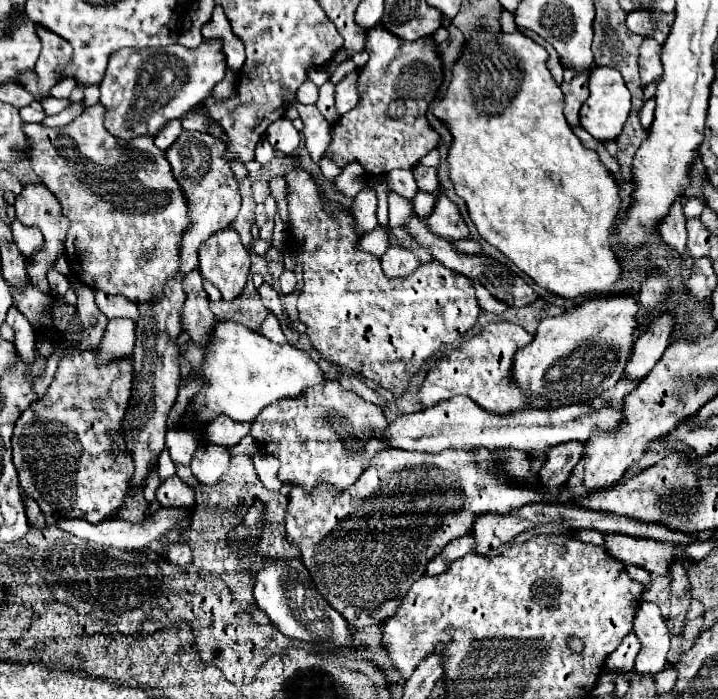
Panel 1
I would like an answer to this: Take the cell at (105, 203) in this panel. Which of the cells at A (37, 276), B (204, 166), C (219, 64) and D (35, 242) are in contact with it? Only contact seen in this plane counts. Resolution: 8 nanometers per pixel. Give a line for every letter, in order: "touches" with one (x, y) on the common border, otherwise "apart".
A: touches (60, 211)
B: touches (186, 228)
C: touches (115, 135)
D: apart

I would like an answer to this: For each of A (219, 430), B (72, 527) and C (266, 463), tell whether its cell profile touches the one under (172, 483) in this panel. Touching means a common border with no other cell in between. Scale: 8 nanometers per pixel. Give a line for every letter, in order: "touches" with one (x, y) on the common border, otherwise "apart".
A: apart
B: touches (176, 507)
C: apart

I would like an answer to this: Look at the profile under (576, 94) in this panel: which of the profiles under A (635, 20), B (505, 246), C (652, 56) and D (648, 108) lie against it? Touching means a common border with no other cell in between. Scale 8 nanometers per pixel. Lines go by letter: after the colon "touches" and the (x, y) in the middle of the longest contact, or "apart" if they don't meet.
A: apart
B: touches (563, 107)
C: apart
D: apart

